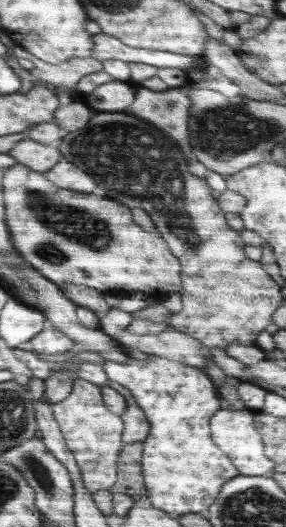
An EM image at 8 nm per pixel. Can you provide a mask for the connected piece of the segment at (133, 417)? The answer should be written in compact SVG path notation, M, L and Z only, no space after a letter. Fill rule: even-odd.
M108 380L104 385L115 389L120 395L126 398L127 406L121 413L123 422L121 443L124 446L128 446L136 442L143 442L150 435L150 423L142 409L133 400L132 392L112 380Z

